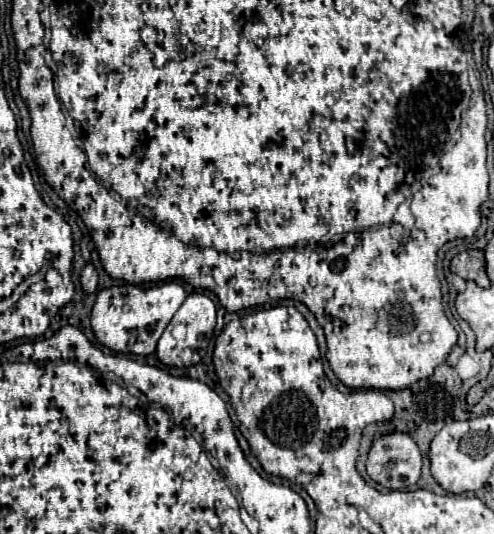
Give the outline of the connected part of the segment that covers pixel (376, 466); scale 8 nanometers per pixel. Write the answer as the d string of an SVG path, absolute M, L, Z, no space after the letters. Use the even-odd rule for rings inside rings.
M391 432L373 440L367 474L389 490L411 490L421 476L423 458L411 434Z

